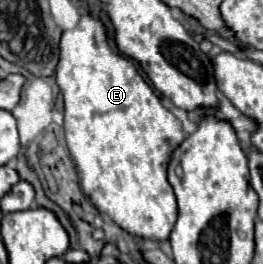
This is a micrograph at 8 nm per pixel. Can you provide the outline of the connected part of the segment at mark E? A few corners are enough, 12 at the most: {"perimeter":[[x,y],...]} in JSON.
{"perimeter":[[62,34],[56,84],[82,194],[166,242],[182,122],[112,52]]}

